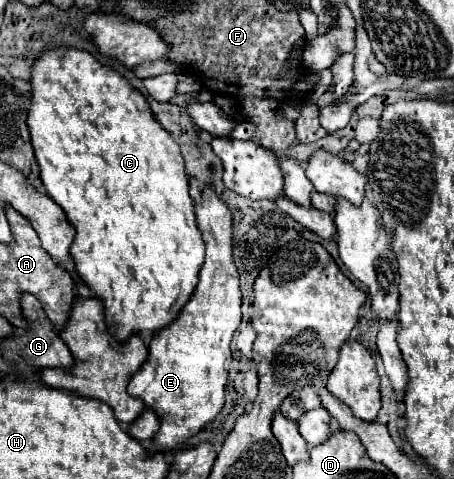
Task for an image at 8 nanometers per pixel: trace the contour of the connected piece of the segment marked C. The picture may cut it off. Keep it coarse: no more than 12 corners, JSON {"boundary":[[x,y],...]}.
{"boundary":[[88,51],[32,69],[40,179],[120,341],[204,241],[176,141]]}

